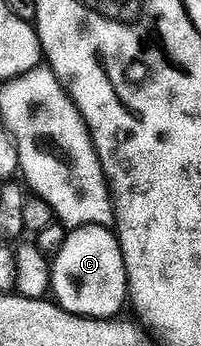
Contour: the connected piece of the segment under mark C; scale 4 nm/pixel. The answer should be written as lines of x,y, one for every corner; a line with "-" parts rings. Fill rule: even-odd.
107,226
73,228
51,264
51,292
56,303
79,317
115,318
127,306
128,272
119,236

